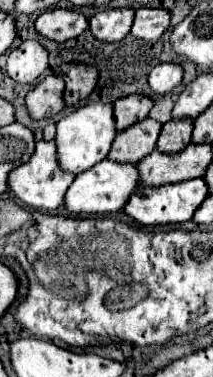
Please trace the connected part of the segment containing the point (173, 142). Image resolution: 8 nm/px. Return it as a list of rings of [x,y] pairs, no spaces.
[[[172,119],[162,125],[156,149],[162,153],[180,153],[180,149],[190,145],[190,135],[192,135],[190,119]]]

